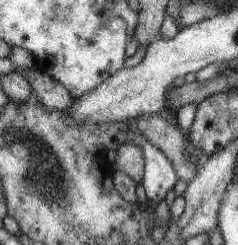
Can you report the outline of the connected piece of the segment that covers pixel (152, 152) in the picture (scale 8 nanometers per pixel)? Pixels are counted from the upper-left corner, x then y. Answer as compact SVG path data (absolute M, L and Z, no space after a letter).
M128 119L126 124L128 134L126 140L136 144L142 150L145 161L145 172L140 184L143 186L146 198L157 204L160 200L164 200L165 194L175 186L178 173L174 171L170 160L158 148L155 148L155 145L130 129Z

